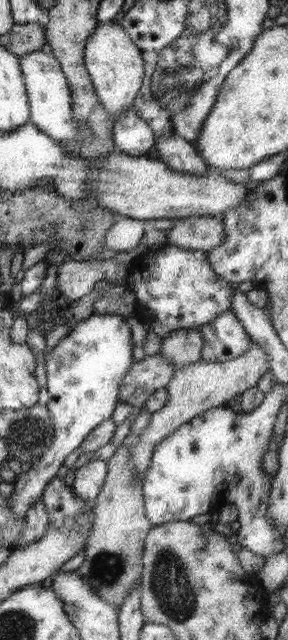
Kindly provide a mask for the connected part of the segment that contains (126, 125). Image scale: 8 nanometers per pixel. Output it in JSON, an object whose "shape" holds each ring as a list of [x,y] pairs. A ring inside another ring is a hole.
{"shape":[[[134,107],[126,109],[119,113],[116,125],[113,126],[113,140],[117,145],[116,151],[124,152],[131,156],[146,156],[152,147],[155,146],[154,130],[148,125],[145,119],[142,119]]]}

